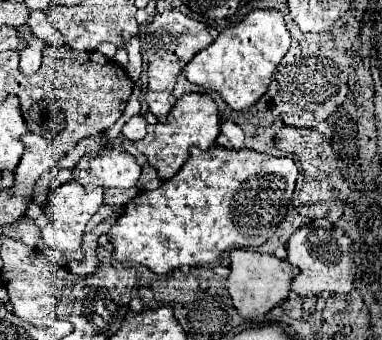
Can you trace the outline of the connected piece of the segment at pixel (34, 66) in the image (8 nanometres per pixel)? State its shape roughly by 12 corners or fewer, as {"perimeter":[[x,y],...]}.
{"perimeter":[[28,25],[16,31],[26,39],[20,53],[24,75],[40,69],[44,41],[34,37]]}

